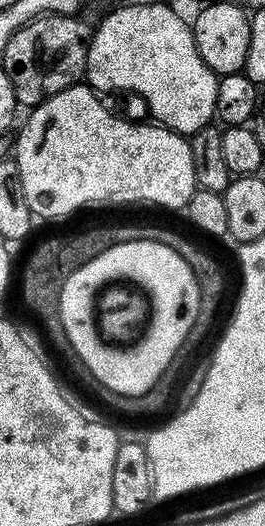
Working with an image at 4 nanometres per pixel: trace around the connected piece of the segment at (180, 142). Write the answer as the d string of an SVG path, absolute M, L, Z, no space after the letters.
M75 85L48 97L27 114L30 116L18 135L16 162L31 216L62 219L85 203L155 203L158 207L185 208L196 190L189 138L153 122L129 123L113 115L97 98L101 99L93 87Z

